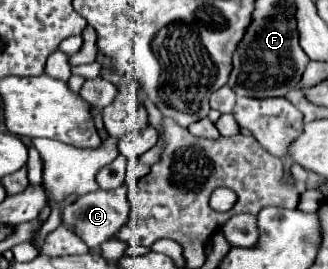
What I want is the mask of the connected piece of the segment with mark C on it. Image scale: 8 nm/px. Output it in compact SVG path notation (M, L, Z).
M117 187L113 191L93 191L87 195L81 195L75 203L65 205L61 219L67 227L71 227L91 249L99 247L103 241L115 237L115 231L119 231L119 227L123 227L123 223L127 223L127 215L131 213L131 205L127 199L127 187Z

